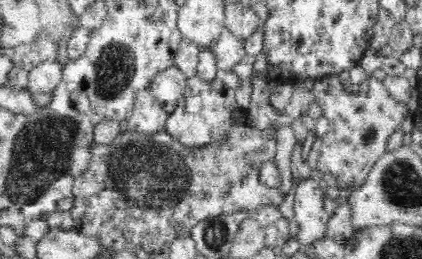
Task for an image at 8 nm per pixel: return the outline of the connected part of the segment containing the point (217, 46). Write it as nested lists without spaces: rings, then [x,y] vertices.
[[[226,28],[222,31],[220,38],[208,47],[215,55],[217,69],[227,72],[241,62],[245,56],[244,41]]]

